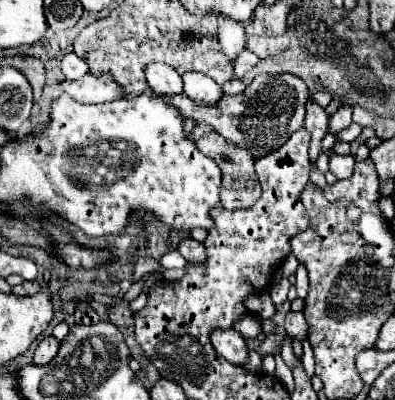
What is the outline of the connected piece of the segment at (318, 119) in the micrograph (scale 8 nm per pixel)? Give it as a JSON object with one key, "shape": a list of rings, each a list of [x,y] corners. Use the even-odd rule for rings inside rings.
{"shape":[[[307,100],[305,102],[305,120],[303,120],[303,128],[309,132],[311,142],[309,142],[309,160],[311,164],[317,162],[317,156],[321,154],[321,140],[327,134],[327,120],[329,114],[325,112],[325,108],[321,108],[317,102]]]}

